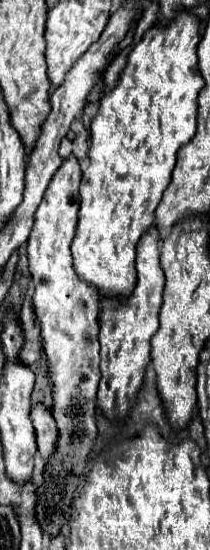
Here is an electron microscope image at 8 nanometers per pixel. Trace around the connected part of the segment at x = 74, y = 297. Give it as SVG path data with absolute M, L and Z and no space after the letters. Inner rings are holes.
M71 154L63 160L61 168L53 174L51 184L45 192L43 202L39 204L35 212L35 226L29 236L29 270L35 282L35 292L33 292L33 306L35 314L41 322L41 336L45 342L45 358L47 366L51 372L53 380L53 418L59 428L59 442L53 458L47 462L45 476L37 486L37 518L43 530L59 532L63 526L63 520L69 518L71 510L71 500L77 494L79 488L79 478L75 474L85 474L87 472L87 456L91 454L91 448L95 444L95 404L97 404L97 384L101 380L99 372L99 290L91 286L89 282L83 282L75 274L73 268L73 258L71 258L71 238L75 236L75 226L77 226L77 212L79 212L79 182L81 182L81 168L77 158Z

